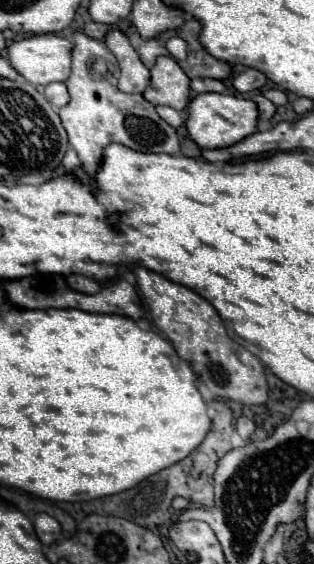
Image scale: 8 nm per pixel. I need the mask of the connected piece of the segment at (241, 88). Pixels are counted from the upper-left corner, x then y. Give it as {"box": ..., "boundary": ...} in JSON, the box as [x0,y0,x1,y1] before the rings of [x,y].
{"box":[232,68,266,92],"boundary":[[[246,68],[244,72],[240,72],[234,80],[232,86],[238,92],[252,92],[252,90],[260,90],[266,84],[266,76],[254,68]]]}

